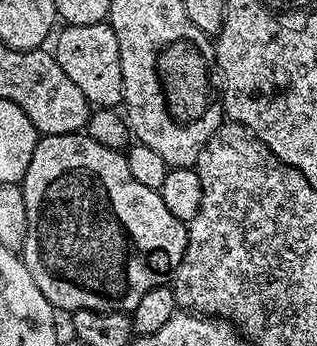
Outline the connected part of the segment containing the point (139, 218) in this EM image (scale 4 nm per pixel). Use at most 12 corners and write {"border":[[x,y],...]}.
{"border":[[88,133],[44,135],[21,252],[60,312],[135,310],[187,224]]}

